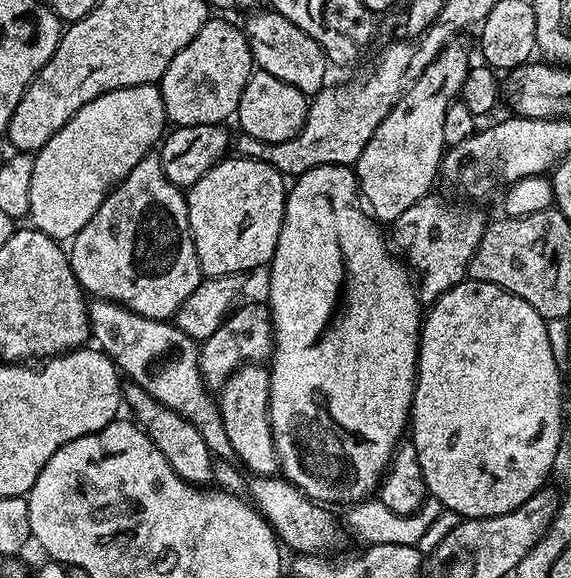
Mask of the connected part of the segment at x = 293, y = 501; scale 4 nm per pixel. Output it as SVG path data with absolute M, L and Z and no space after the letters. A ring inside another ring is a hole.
M252 475L247 480L246 491L250 496L251 502L255 505L260 515L267 520L276 532L276 538L285 548L288 547L292 553L302 555L328 555L329 553L340 553L345 550L344 547L350 540L347 530L336 531L336 523L332 520L329 511L317 500L308 498L307 495L283 477L275 475ZM344 547L344 548L343 548ZM336 550L336 551L332 551Z

